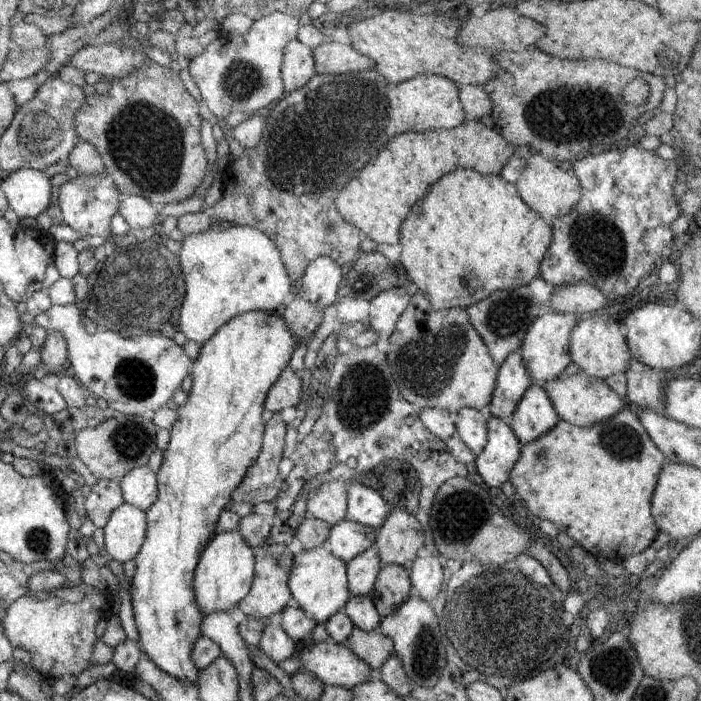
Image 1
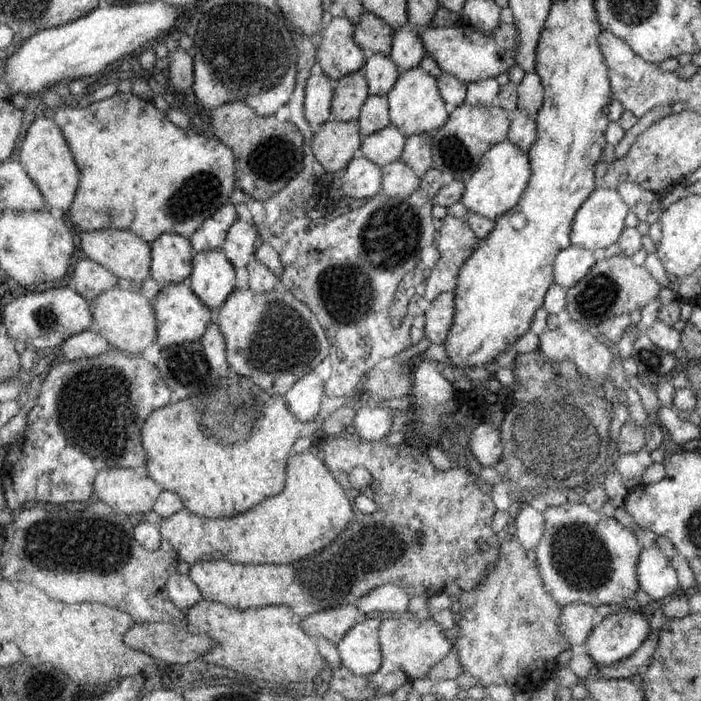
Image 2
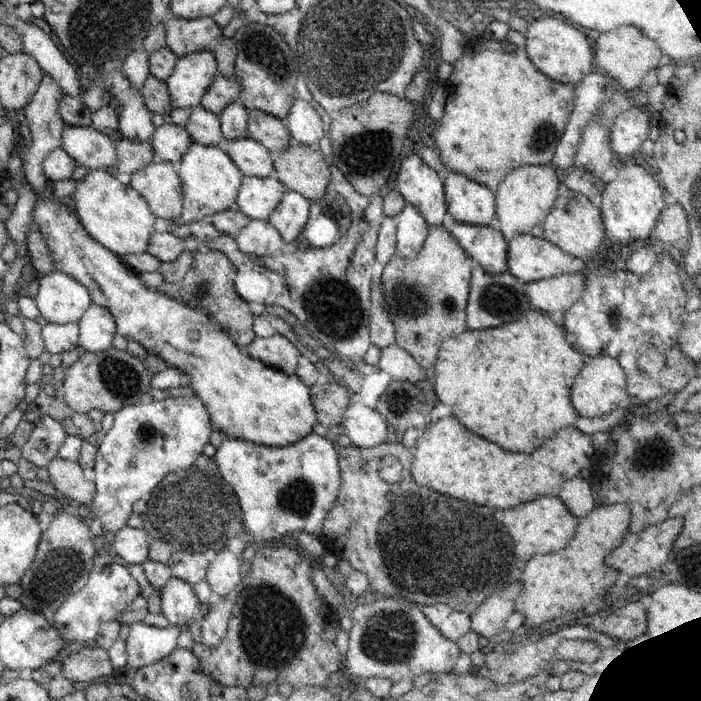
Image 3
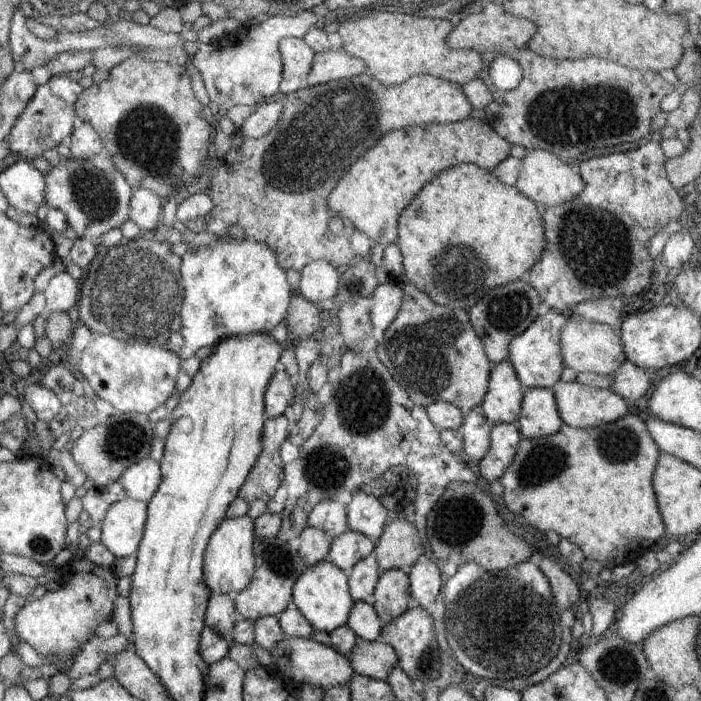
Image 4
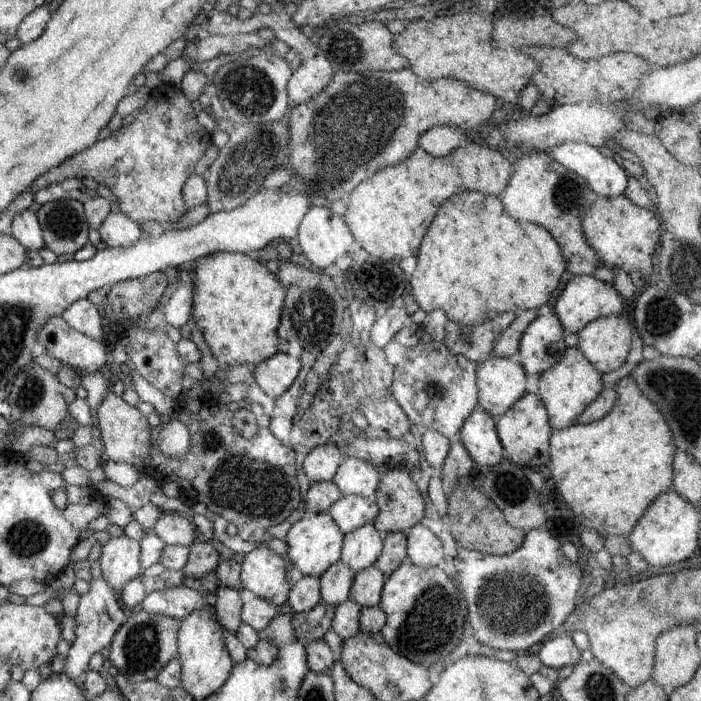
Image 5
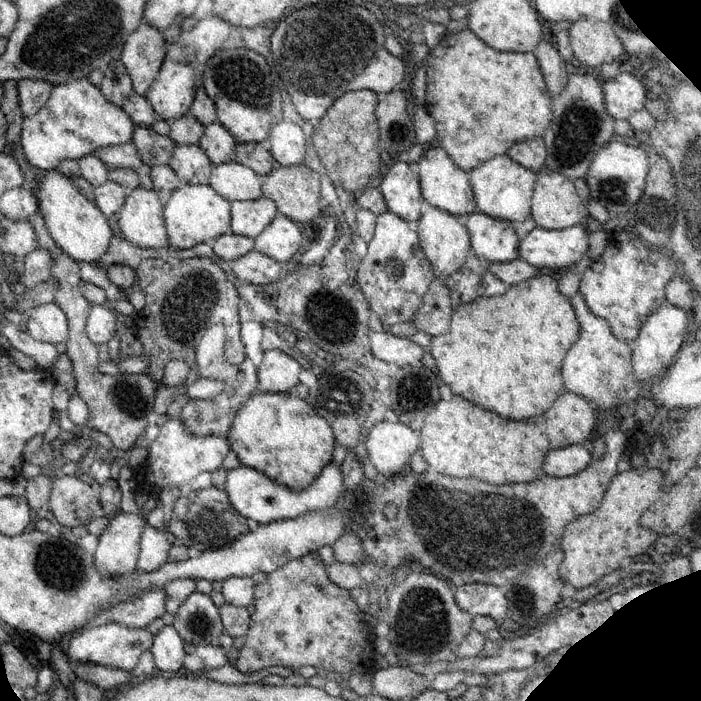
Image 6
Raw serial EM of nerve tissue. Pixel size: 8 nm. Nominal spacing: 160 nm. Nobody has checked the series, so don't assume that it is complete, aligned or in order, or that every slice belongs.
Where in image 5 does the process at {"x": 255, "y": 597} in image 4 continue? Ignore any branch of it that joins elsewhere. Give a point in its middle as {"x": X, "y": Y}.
{"x": 263, "y": 571}

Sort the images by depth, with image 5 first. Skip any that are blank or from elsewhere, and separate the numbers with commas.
5, 6, 3, 1, 4, 2

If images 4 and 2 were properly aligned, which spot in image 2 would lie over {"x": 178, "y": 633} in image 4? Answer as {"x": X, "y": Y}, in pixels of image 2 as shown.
{"x": 566, "y": 100}

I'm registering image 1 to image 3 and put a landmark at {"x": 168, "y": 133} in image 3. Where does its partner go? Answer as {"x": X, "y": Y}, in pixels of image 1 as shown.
{"x": 302, "y": 629}

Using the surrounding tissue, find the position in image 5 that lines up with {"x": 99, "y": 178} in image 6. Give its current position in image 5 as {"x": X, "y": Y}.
{"x": 253, "y": 639}

